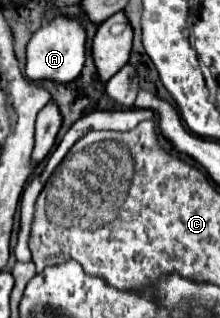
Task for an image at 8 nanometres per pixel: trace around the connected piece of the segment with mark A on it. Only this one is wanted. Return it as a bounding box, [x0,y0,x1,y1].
[26,16,86,84]

